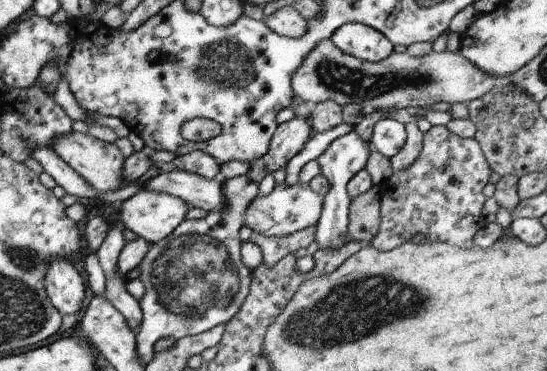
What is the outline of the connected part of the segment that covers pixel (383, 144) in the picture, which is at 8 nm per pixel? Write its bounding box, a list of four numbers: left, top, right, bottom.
[369,118,406,158]

